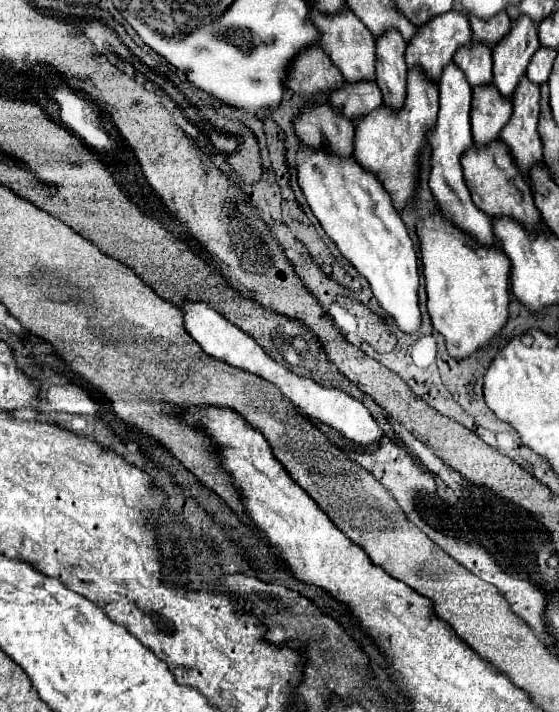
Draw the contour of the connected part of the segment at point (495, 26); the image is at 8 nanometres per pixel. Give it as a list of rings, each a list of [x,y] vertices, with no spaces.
[[[506,12],[502,16],[494,16],[494,20],[488,20],[482,24],[482,20],[470,20],[472,32],[474,32],[474,42],[482,42],[486,46],[496,46],[512,28],[512,22]]]

